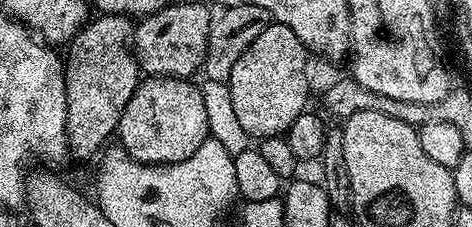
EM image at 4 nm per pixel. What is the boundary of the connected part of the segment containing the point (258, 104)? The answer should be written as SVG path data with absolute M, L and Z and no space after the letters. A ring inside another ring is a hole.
M269 22L266 30L246 46L246 54L234 62L226 83L234 102L234 114L249 138L284 136L290 122L309 107L308 60L310 53L298 34L290 26L275 22Z

